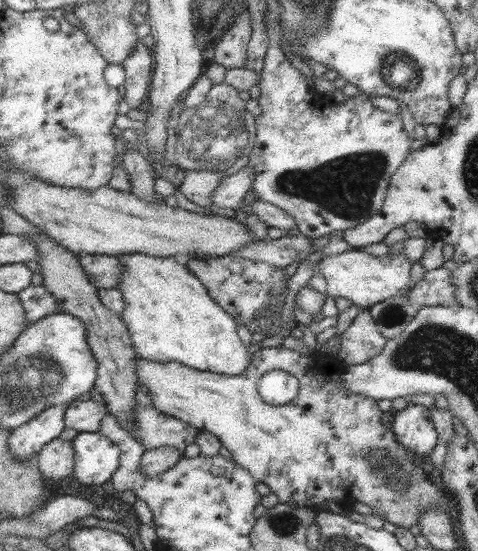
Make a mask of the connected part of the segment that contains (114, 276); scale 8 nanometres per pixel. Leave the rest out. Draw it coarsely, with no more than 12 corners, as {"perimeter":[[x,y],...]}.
{"perimeter":[[83,254],[92,284],[117,288],[123,266],[116,255]]}

